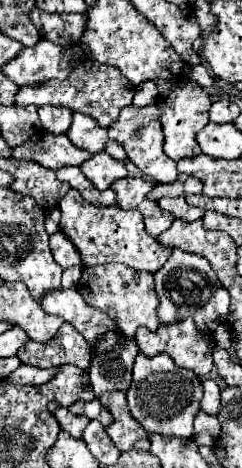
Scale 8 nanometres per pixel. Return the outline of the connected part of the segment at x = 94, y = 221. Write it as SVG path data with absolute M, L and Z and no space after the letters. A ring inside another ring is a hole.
M71 189L61 201L61 233L65 233L73 245L77 247L79 255L83 257L85 267L101 265L101 263L123 263L137 271L155 273L167 261L171 249L157 243L157 239L149 237L143 227L143 217L139 211L125 211L117 205L113 207L95 207L87 203L77 189Z

